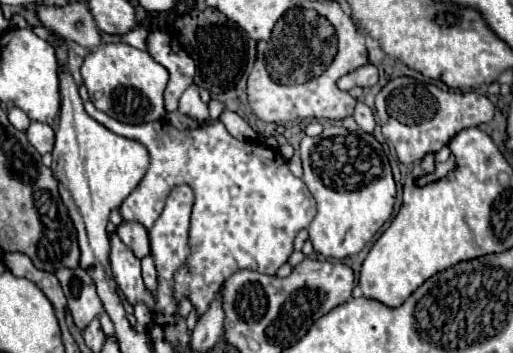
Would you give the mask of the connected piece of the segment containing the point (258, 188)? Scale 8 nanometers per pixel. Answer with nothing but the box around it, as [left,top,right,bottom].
[86,101,316,315]

